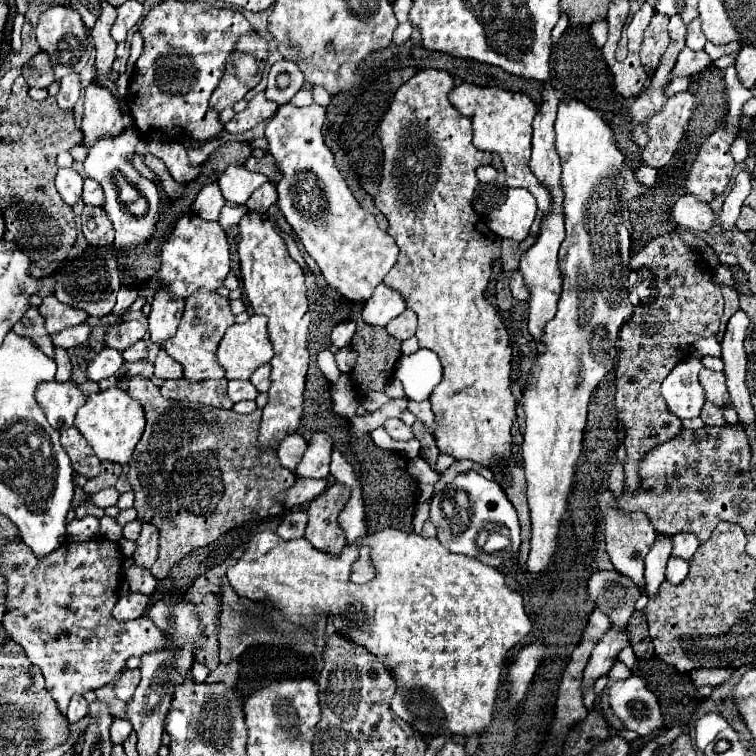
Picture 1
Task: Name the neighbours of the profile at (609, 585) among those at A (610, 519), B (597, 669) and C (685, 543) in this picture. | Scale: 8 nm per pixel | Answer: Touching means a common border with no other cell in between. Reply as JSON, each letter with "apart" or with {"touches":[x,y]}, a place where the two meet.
{"A":{"touches":[629,577]},"B":{"touches":[617,631]},"C":"apart"}

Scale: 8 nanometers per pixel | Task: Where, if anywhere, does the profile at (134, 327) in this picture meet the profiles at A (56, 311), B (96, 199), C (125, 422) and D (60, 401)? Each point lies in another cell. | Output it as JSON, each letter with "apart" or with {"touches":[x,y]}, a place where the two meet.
{"A":"apart","B":"apart","C":"apart","D":"apart"}

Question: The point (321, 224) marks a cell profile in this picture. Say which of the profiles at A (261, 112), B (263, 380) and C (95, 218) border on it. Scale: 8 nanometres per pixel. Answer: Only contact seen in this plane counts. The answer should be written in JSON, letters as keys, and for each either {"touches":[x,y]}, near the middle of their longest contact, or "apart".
{"A":{"touches":[273,114]},"B":"apart","C":"apart"}

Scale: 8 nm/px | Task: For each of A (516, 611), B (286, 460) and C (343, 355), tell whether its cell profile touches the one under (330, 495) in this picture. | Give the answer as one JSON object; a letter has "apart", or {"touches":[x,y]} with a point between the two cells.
{"A":{"touches":[322,551]},"B":"apart","C":"apart"}

